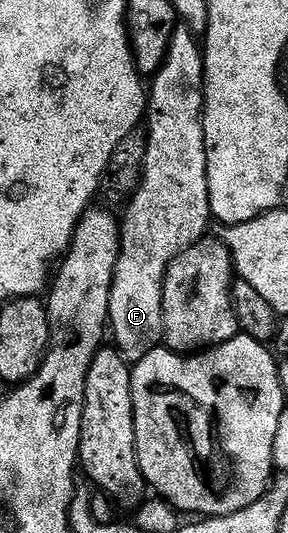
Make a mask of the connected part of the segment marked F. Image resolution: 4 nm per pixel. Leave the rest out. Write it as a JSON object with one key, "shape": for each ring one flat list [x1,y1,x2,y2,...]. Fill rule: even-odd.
{"shape":[[177,26,168,46,168,55,151,83,150,94,146,99,148,131,146,146,142,151,144,174,127,204,128,212,122,215,120,254,108,302,108,322,111,338,112,335,116,338,115,350,132,365,140,359,149,358,155,352,152,350,156,343,158,347,161,342,164,333,162,289,168,265,179,257,180,252,205,238,208,219,210,223,213,218,208,196,208,162,204,144,204,53,201,40,187,27]]}

